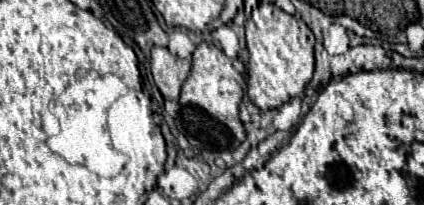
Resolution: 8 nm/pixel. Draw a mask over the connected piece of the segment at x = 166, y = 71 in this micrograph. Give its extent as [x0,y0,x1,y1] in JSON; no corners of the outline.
[151,46,191,100]

